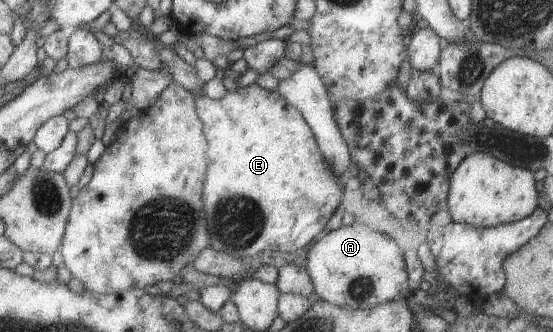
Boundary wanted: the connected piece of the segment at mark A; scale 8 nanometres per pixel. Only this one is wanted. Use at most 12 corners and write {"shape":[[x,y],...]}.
{"shape":[[352,223],[304,267],[320,299],[367,309],[414,295],[391,237]]}

